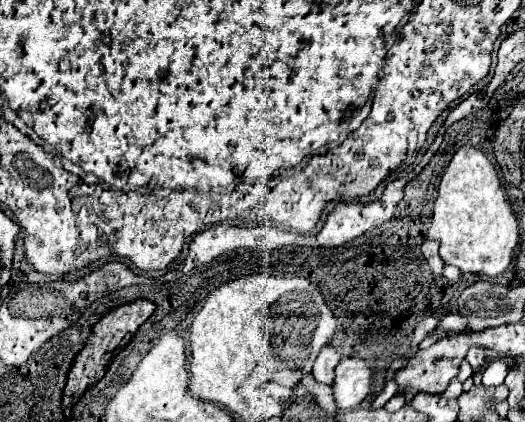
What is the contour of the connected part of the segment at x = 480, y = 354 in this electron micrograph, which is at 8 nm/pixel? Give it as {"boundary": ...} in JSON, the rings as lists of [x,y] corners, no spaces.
{"boundary":[[[472,348],[472,350],[468,352],[466,360],[470,362],[470,366],[472,366],[474,374],[478,374],[478,372],[482,370],[482,366],[486,364],[486,354],[484,354],[484,350],[482,350],[482,348]]]}

